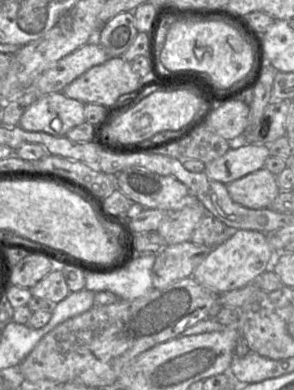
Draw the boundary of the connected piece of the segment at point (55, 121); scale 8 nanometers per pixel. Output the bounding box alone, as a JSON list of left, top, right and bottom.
[19,92,85,136]

